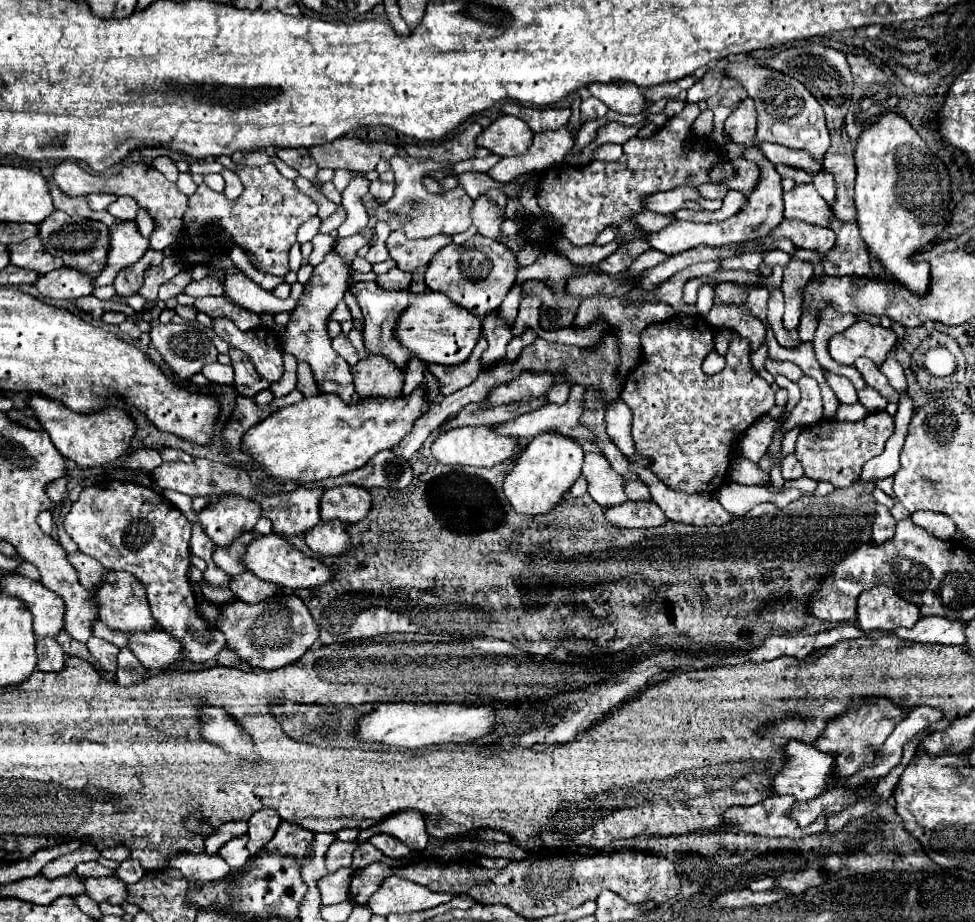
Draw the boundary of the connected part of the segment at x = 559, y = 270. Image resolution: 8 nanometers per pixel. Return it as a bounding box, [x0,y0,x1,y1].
[516,254,577,292]

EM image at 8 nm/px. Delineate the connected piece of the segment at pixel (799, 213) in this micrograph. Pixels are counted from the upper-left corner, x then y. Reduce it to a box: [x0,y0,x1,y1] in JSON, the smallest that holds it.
[783,184,833,226]

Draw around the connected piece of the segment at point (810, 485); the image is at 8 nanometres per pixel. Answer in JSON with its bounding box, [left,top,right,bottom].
[765,476,817,494]

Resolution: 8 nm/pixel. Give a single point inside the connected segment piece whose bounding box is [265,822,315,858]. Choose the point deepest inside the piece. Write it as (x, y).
(288, 837)

